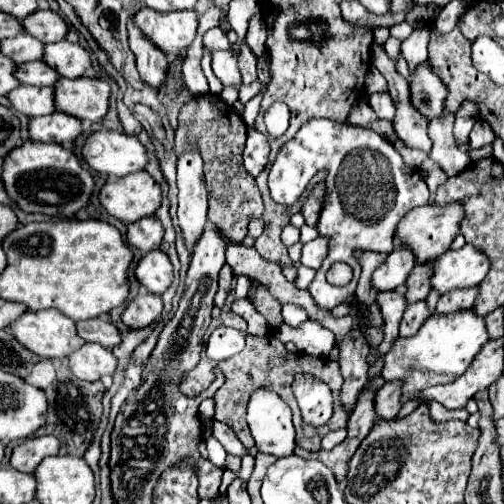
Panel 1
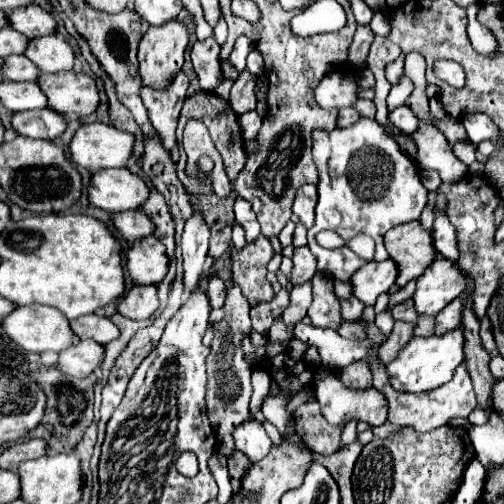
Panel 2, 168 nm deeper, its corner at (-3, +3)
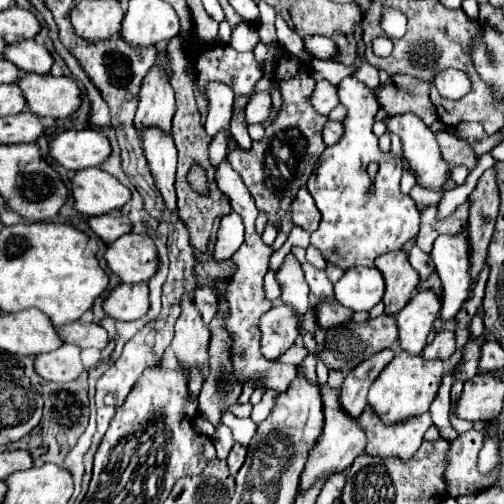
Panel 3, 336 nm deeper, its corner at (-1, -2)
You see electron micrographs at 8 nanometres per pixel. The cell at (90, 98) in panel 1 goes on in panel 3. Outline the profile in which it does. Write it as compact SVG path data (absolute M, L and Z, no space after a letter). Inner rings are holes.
M24 73L18 83L22 89L22 95L26 99L28 111L40 117L52 117L52 119L64 119L70 117L78 107L80 107L80 89L70 77L52 77L52 75L34 75L34 73Z

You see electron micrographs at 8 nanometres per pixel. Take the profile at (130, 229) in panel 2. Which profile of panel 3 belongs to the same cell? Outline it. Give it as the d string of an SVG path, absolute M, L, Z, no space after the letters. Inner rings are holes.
M112 211L106 215L96 215L96 217L88 217L88 225L90 229L106 243L114 243L114 239L118 239L124 233L130 233L132 227L128 223L120 223L120 213Z

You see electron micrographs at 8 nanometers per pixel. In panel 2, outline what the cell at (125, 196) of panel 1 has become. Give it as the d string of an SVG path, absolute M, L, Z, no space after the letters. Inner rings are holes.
M108 168L92 174L88 186L90 204L110 212L128 212L138 210L148 200L150 190L146 182L132 174L128 168Z

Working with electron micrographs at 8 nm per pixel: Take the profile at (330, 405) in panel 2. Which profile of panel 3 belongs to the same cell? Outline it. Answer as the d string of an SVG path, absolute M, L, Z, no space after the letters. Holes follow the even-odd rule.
M324 385L322 387L322 401L324 401L324 415L326 415L324 431L322 431L318 443L312 447L310 457L306 461L306 467L300 475L300 493L308 491L318 479L330 479L334 473L342 473L342 471L350 469L352 461L358 455L362 455L362 447L366 445L366 437L362 435L362 431L358 431L358 421L350 419L342 411L342 407L338 403L338 391Z

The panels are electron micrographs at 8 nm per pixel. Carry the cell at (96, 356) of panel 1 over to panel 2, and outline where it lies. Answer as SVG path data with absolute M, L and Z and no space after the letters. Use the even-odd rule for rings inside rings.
M82 340L80 344L60 352L58 358L62 372L76 378L90 376L96 368L102 366L102 362L104 362L104 348L92 340Z

